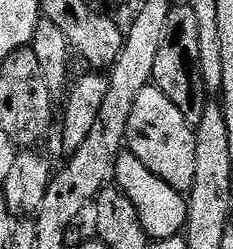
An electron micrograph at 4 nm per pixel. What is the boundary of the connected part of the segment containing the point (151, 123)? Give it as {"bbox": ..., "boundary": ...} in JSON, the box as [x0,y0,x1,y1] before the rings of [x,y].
{"bbox":[125,84,197,194],"boundary":[[[154,84],[143,88],[136,97],[128,120],[125,145],[129,153],[138,157],[150,172],[166,184],[183,194],[191,190],[197,148],[195,129]]]}

